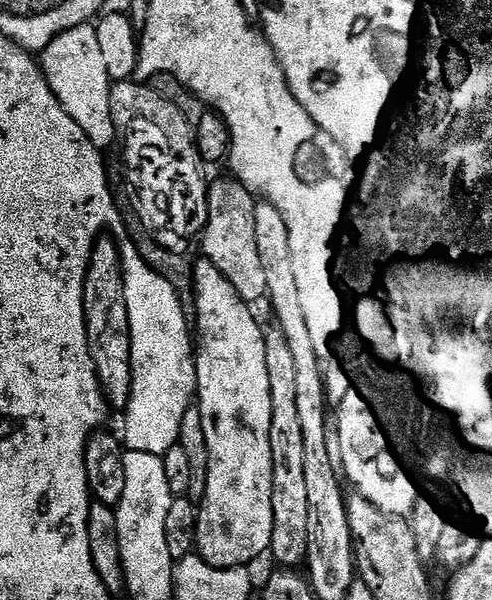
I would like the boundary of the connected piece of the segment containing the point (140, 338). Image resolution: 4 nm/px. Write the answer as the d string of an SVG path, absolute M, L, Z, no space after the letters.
M133 249L113 251L114 283L120 292L120 308L124 310L124 328L128 340L128 368L130 369L130 407L126 413L120 434L122 450L144 452L155 456L163 453L166 441L174 430L174 421L178 418L178 405L182 402L182 393L187 393L192 382L192 338L188 333L188 322L182 319L180 303L174 296L174 290L168 288L148 264L140 260Z

